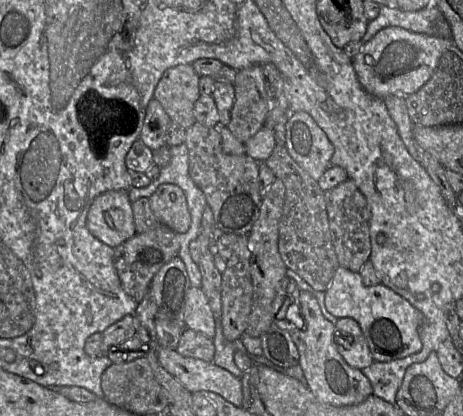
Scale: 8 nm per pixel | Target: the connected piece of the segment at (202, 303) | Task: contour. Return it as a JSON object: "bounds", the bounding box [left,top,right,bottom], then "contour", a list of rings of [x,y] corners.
{"bounds":[185,286,215,339],"contour":[[[191,286],[185,299],[185,325],[213,339],[215,316],[201,287]]]}

